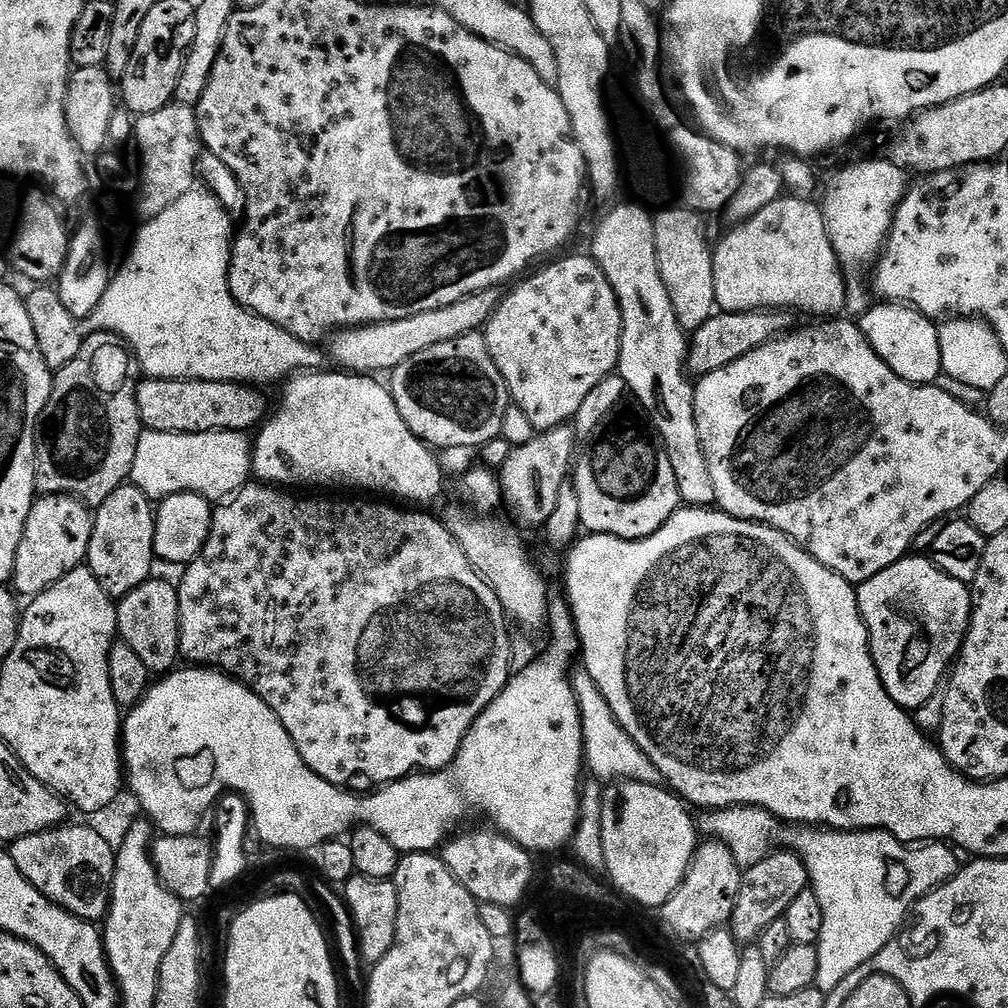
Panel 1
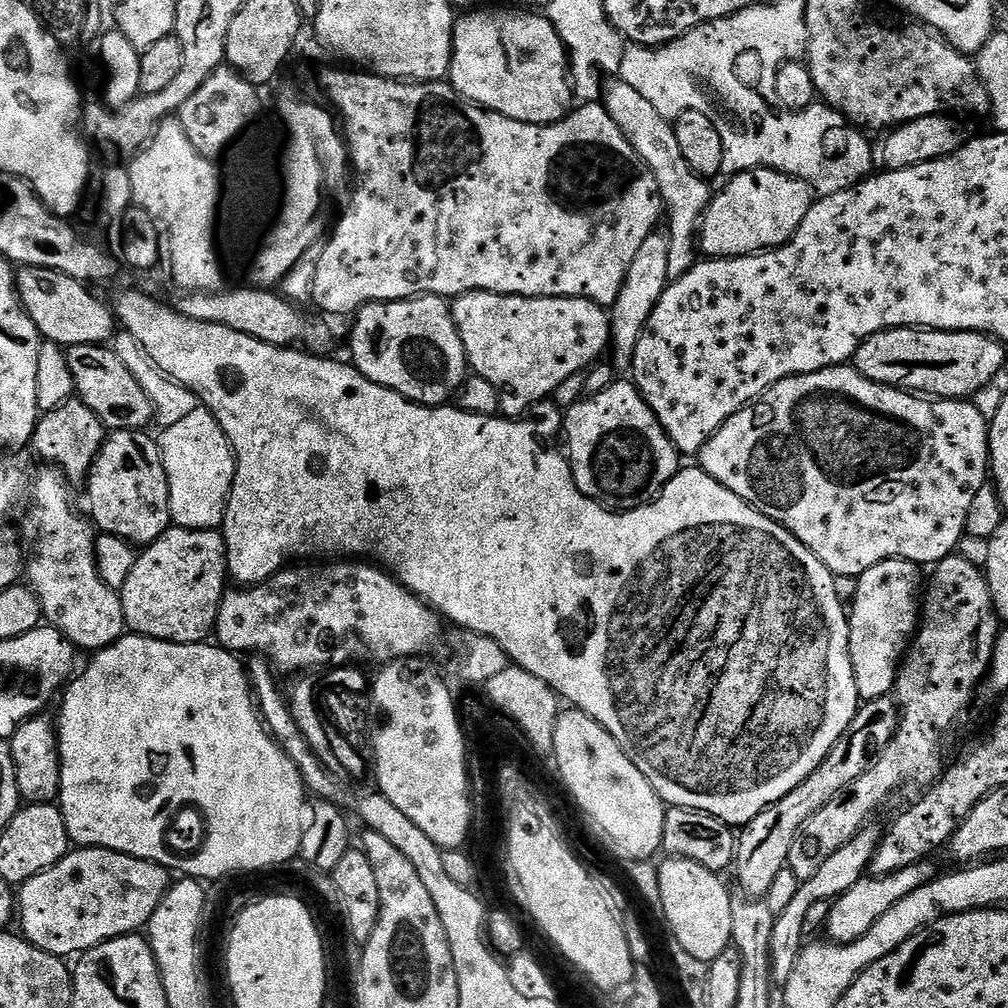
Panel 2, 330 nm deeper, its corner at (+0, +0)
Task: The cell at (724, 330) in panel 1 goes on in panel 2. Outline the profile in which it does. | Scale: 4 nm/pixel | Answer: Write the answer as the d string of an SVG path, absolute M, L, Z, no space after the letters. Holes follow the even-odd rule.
M889 328L887 332L875 332L871 338L860 343L860 349L854 357L854 367L868 380L873 380L879 384L888 384L891 388L902 388L906 392L913 394L923 394L928 398L939 398L941 400L962 400L975 397L979 388L984 388L987 384L993 383L997 379L996 375L1004 368L1004 348L1001 341L993 340L991 336L985 336L982 332L934 332L922 328Z

